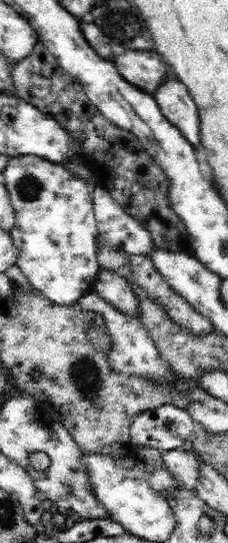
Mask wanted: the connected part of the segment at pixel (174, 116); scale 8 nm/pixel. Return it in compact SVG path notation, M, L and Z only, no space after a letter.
M170 73L167 80L156 88L154 95L162 114L181 130L193 146L200 146L198 107L184 84Z

